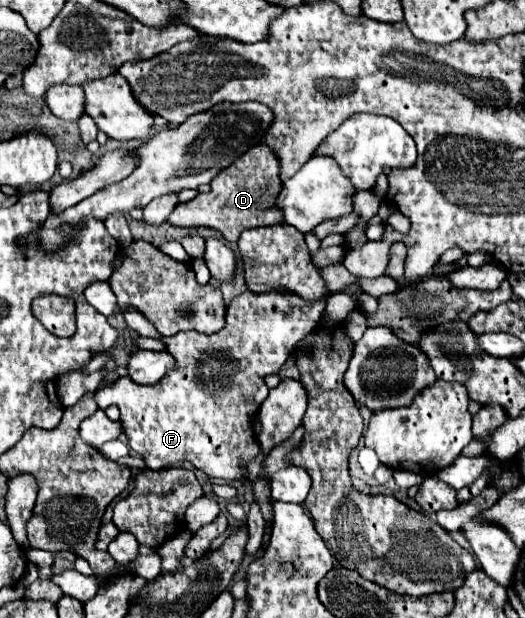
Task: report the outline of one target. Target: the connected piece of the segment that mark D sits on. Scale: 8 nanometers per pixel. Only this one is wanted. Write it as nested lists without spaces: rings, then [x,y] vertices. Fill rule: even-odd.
[[[257,145],[249,153],[241,155],[233,165],[223,169],[213,181],[211,191],[201,193],[187,203],[179,203],[169,215],[169,223],[177,227],[211,227],[223,233],[223,237],[235,243],[245,229],[267,227],[283,223],[283,213],[277,209],[277,195],[281,191],[279,159],[269,145]]]

